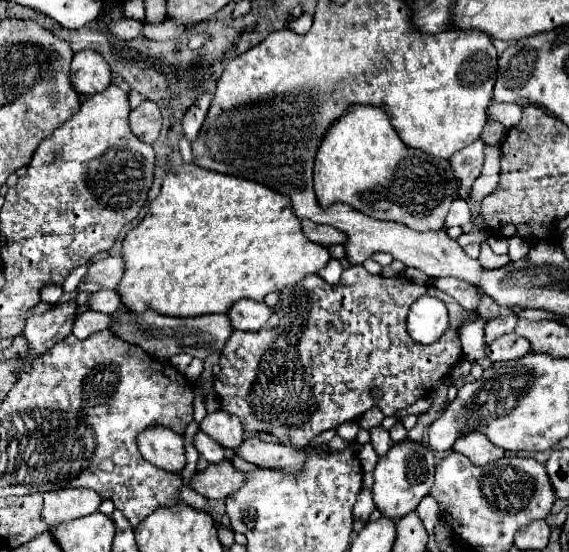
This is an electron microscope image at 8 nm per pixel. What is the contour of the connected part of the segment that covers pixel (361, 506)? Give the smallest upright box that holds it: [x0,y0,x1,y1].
[354,488,374,522]

